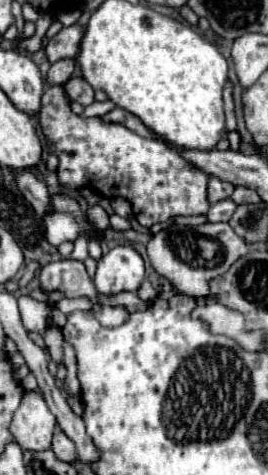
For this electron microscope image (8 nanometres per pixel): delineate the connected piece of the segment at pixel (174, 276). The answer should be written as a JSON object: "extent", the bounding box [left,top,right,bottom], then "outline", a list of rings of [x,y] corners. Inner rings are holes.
{"extent":[147,222,249,298],"outline":[[[227,222],[219,224],[201,224],[201,226],[181,226],[171,224],[155,234],[147,244],[147,256],[155,272],[167,278],[179,294],[191,298],[213,298],[209,284],[211,280],[223,276],[235,260],[245,256],[249,246],[239,238]]]}

